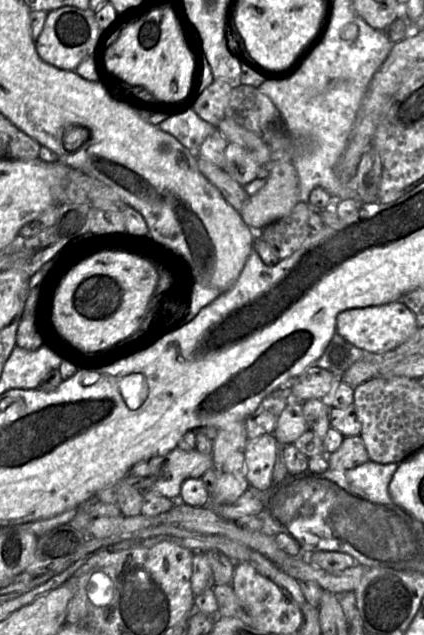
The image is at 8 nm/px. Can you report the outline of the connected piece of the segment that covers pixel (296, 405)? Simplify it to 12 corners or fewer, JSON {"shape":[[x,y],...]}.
{"shape":[[292,400],[273,435],[278,445],[294,444],[307,429],[303,402]]}

